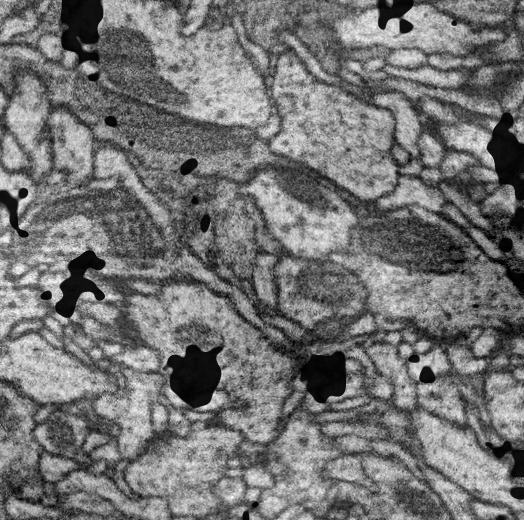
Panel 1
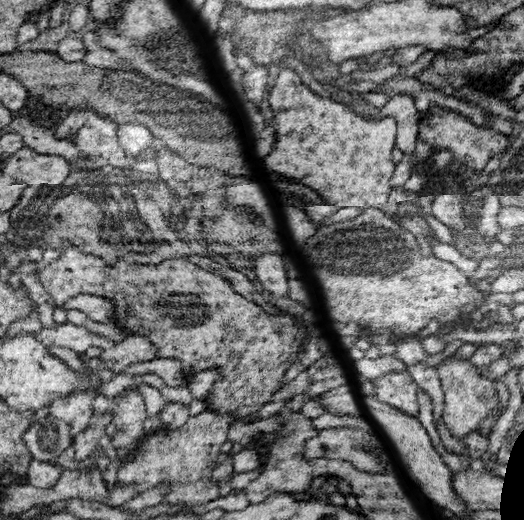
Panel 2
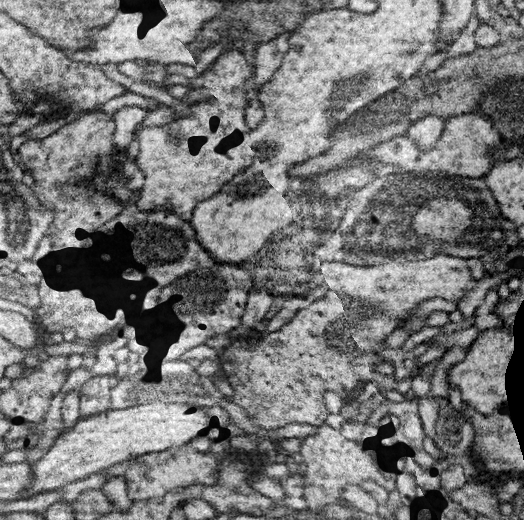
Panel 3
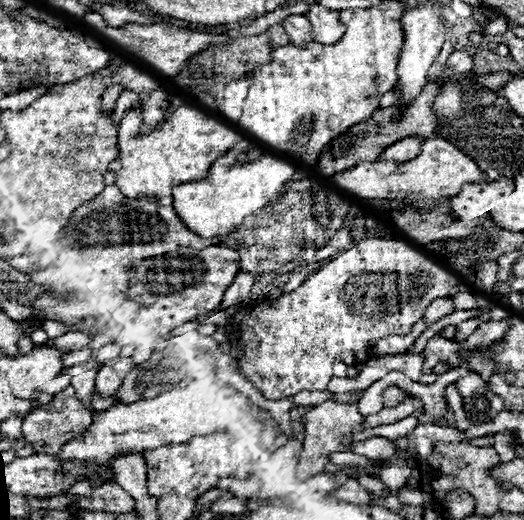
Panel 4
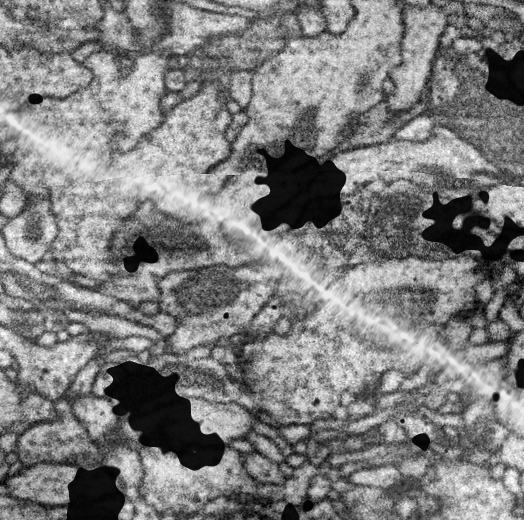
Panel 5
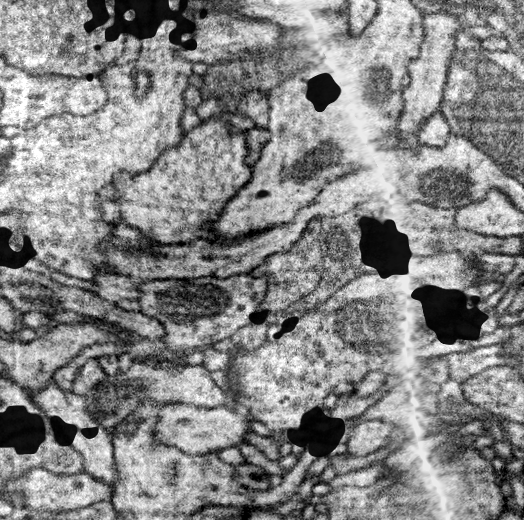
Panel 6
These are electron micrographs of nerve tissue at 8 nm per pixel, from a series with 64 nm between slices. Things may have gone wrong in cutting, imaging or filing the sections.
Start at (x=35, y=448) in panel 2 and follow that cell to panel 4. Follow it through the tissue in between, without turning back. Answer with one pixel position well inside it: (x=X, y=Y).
(x=484, y=407)

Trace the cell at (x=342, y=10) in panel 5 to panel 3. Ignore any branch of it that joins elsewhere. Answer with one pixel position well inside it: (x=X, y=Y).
(x=360, y=0)

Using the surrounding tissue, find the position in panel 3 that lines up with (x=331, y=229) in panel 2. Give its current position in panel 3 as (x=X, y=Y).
(x=169, y=221)

